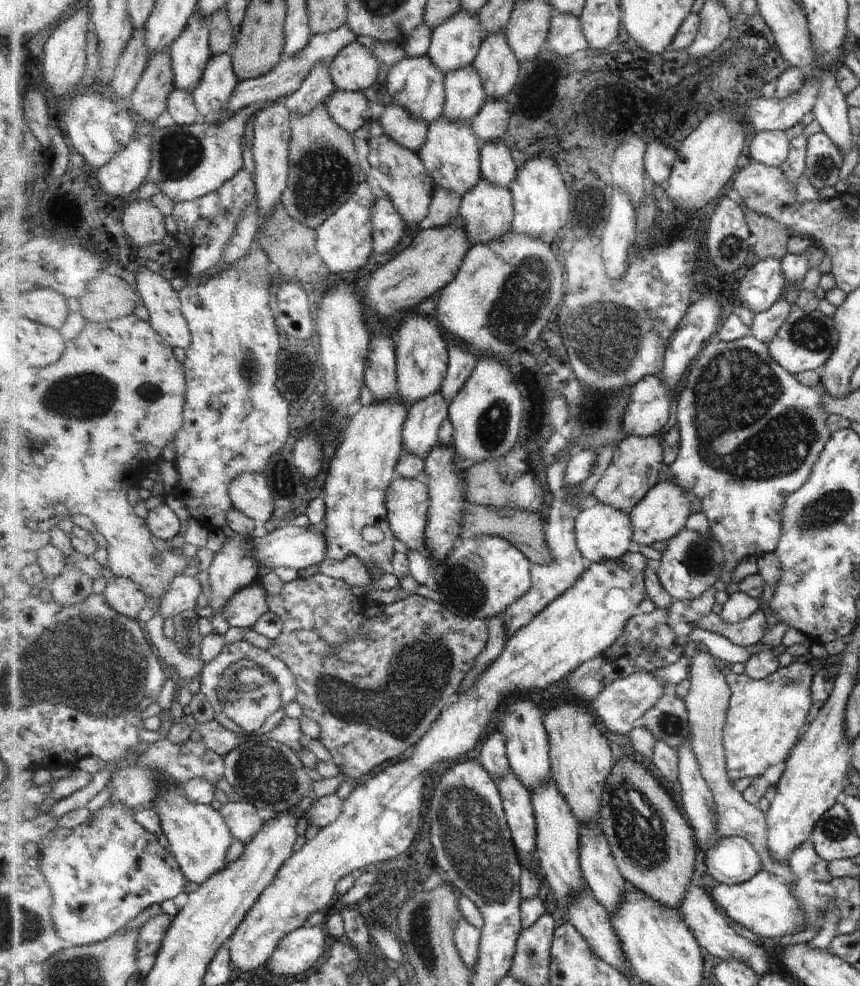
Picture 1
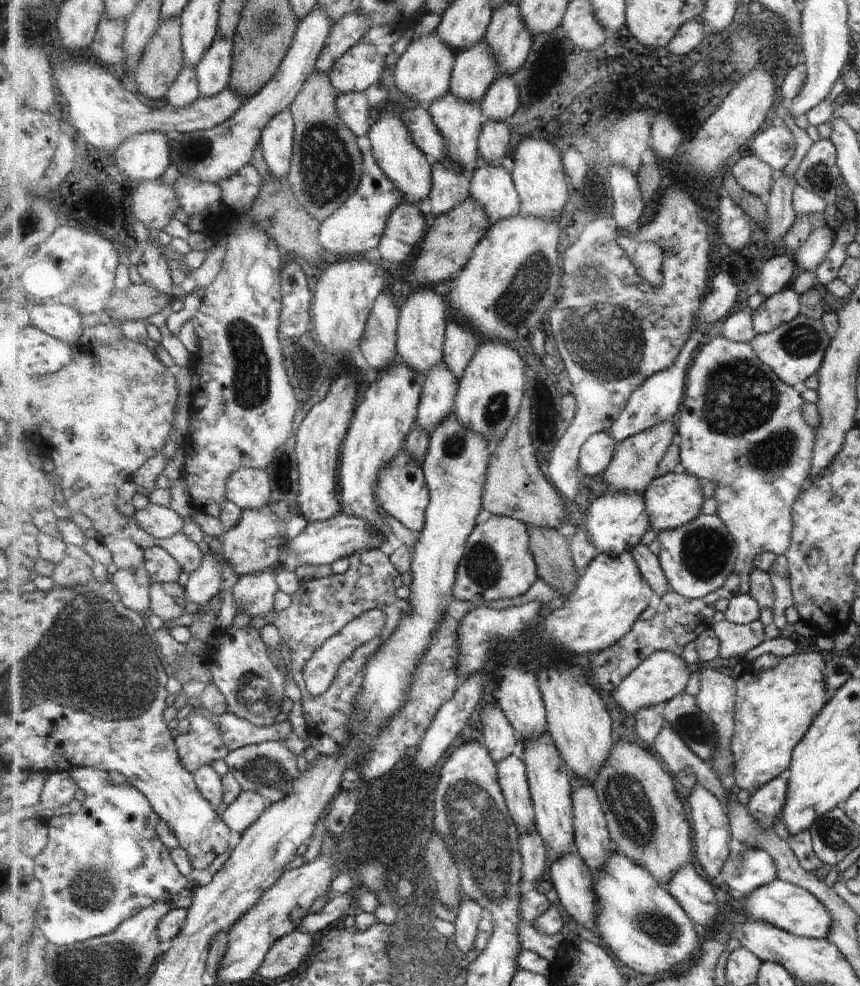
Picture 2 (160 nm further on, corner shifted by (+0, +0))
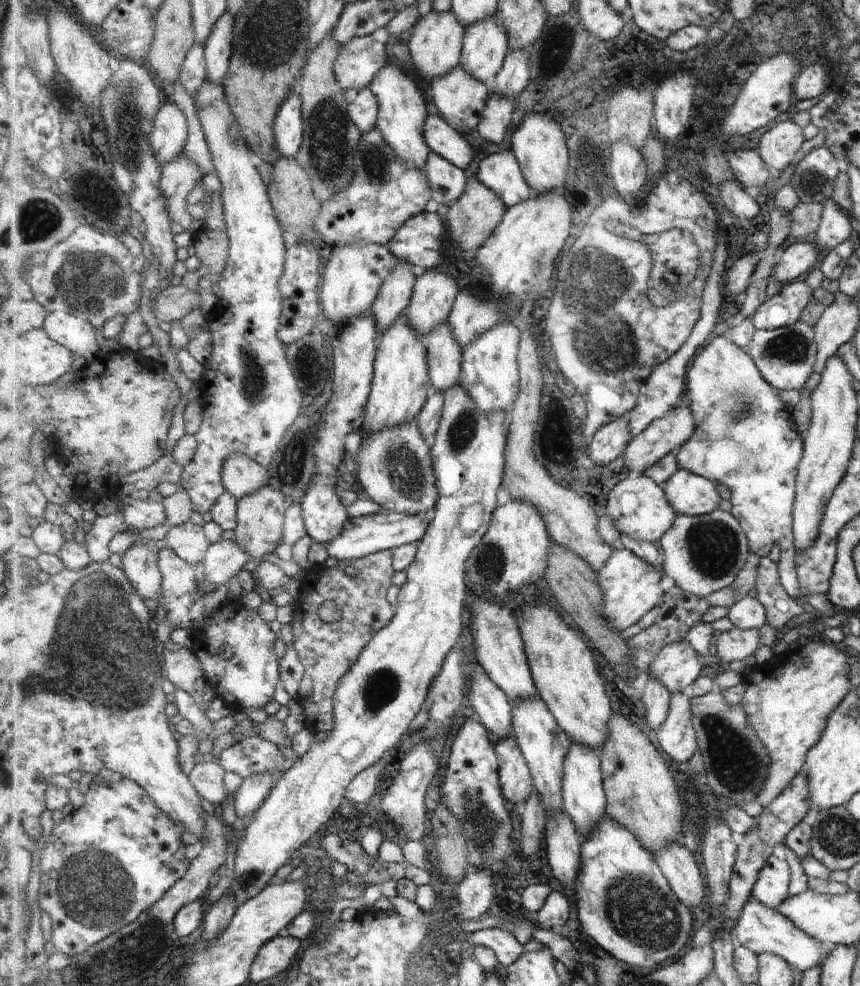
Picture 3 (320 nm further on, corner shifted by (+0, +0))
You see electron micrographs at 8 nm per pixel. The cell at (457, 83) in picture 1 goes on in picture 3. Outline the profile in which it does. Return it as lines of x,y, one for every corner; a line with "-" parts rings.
496,16
474,22
466,28
461,66
487,84
503,68
510,52
509,37

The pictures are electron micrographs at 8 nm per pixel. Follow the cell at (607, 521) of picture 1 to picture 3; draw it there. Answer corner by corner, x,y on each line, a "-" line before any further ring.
644,474
630,475
619,482
609,494
606,506
607,514
613,517
621,534
649,542
661,540
679,517
666,490

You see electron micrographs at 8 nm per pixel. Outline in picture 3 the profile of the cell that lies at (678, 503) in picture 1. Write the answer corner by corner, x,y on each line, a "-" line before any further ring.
680,468
661,486
666,490
678,516
697,516
711,514
721,506
723,498
717,490
717,485
708,478

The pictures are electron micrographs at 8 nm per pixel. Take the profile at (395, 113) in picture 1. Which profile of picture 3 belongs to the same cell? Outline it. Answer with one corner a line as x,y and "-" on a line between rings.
432,115
428,117
424,129
432,152
444,156
464,171
471,166
477,151
460,130
451,126
445,119

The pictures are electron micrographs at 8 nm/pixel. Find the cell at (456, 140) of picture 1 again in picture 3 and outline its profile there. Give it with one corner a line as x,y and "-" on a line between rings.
461,64
447,74
433,79
428,85
431,88
433,102
439,112
457,130
462,133
475,130
480,125
480,122
484,120
483,113
488,105
491,88
484,84
481,79
472,75
467,69
464,69

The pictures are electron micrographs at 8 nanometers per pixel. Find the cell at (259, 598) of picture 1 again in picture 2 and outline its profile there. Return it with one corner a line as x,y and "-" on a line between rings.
276,570
257,571
243,575
231,589
237,606
237,613
264,617
269,612
276,612
274,606
279,592

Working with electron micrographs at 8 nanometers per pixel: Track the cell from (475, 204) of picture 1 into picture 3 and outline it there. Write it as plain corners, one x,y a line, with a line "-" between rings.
512,149
483,158
476,177
491,187
508,208
533,196
532,186
527,182

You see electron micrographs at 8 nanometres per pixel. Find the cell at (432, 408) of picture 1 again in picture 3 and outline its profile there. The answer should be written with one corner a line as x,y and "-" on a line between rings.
449,318
426,334
429,374
432,386
445,392
455,386
461,376
464,350
453,332

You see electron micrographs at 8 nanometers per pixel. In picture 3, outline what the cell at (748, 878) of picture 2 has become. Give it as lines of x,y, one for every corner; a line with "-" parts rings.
769,856
767,864
759,872
757,884
753,886
752,897
764,906
777,909
777,906
789,897
789,884
789,864
781,858

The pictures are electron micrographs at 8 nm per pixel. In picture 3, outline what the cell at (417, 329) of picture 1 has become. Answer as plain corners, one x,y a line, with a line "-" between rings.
434,269
420,271
412,296
412,304
404,314
412,320
412,325
420,332
422,338
426,337
431,330
435,330
435,326
448,320
458,292
459,285
453,276

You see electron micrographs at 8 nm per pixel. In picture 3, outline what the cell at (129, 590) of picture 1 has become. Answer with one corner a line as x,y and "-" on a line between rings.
149,540
140,541
130,546
121,556
122,569
145,600
157,600
161,592
164,581
158,559
161,546

